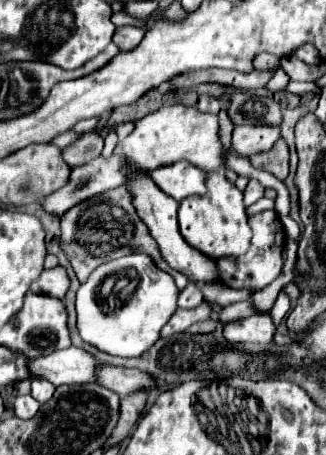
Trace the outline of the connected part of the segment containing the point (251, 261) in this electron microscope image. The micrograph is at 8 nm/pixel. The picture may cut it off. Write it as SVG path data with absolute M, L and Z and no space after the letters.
M264 211L258 215L250 215L248 223L252 229L252 243L250 243L248 253L240 255L240 257L220 257L220 261L216 261L216 265L220 269L220 283L224 283L232 289L260 291L282 273L282 265L284 265L282 251L286 245L286 233L278 221L276 211Z

